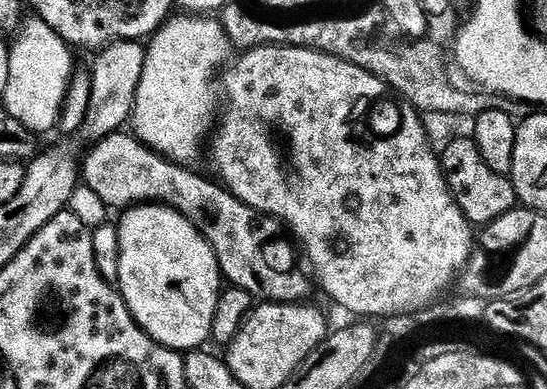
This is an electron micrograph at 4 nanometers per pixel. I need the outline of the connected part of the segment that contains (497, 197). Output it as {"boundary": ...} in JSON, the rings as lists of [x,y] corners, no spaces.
{"boundary":[[[474,138],[449,140],[447,148],[441,151],[441,162],[443,175],[453,193],[455,204],[471,224],[486,225],[515,210],[517,196],[514,183],[508,176],[493,173],[493,169],[489,169],[489,164],[486,163],[485,157],[481,157],[481,149],[477,149]]]}

